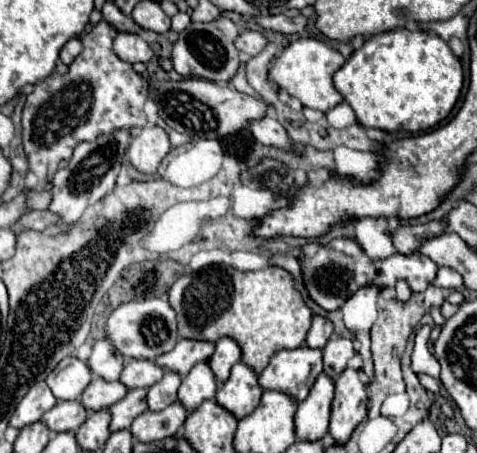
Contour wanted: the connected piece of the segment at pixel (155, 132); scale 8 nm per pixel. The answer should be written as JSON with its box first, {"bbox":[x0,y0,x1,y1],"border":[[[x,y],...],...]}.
{"bbox":[128,127,170,175],"border":[[[142,127],[132,139],[128,157],[138,171],[152,175],[168,151],[170,139],[162,127]]]}

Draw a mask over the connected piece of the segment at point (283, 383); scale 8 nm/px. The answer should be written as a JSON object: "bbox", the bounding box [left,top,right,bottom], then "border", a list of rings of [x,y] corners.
{"bbox":[260,347,322,401],"border":[[[298,347],[278,351],[268,367],[260,373],[262,389],[276,389],[290,393],[296,401],[306,399],[316,377],[322,373],[322,349]]]}

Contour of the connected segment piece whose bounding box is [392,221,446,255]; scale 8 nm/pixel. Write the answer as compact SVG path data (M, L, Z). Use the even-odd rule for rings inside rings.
M428 221L424 225L400 225L394 235L392 241L398 249L398 253L402 255L410 255L414 251L420 249L420 245L430 239L430 237L438 237L446 231L446 221Z

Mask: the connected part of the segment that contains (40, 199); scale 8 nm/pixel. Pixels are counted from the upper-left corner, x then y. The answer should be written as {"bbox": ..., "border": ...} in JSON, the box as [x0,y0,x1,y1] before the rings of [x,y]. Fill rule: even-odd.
{"bbox":[24,189,50,211],"border":[[[30,189],[30,191],[24,191],[24,195],[26,195],[26,207],[30,211],[42,211],[50,203],[50,193],[48,191],[34,191],[34,189]]]}

